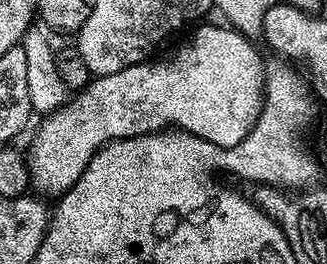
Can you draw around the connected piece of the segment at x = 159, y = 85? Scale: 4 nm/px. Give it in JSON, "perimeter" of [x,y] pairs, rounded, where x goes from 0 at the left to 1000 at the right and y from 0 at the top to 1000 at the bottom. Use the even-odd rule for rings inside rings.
{"perimeter":[[[612,87],[593,110],[596,136],[578,140],[526,212],[502,227],[453,220],[434,242],[358,265],[358,280],[291,288],[251,341],[232,345],[190,409],[141,428],[122,451],[131,458],[95,549],[76,561],[92,708],[131,750],[190,742],[229,701],[235,674],[248,674],[260,629],[291,595],[294,576],[330,538],[361,534],[352,530],[361,515],[425,511],[425,523],[443,523],[459,500],[538,485],[651,538],[670,561],[709,561],[746,530],[774,492],[804,413],[804,212],[780,186],[783,155],[771,140],[679,87],[633,87]]]}

